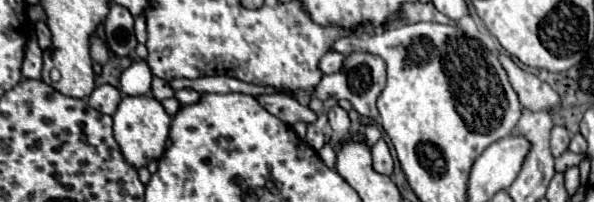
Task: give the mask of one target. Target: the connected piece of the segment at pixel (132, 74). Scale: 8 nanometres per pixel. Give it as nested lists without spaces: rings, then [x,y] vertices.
[[[139,60],[133,62],[123,74],[121,74],[121,84],[119,90],[123,96],[145,96],[151,90],[151,70],[147,62]]]

